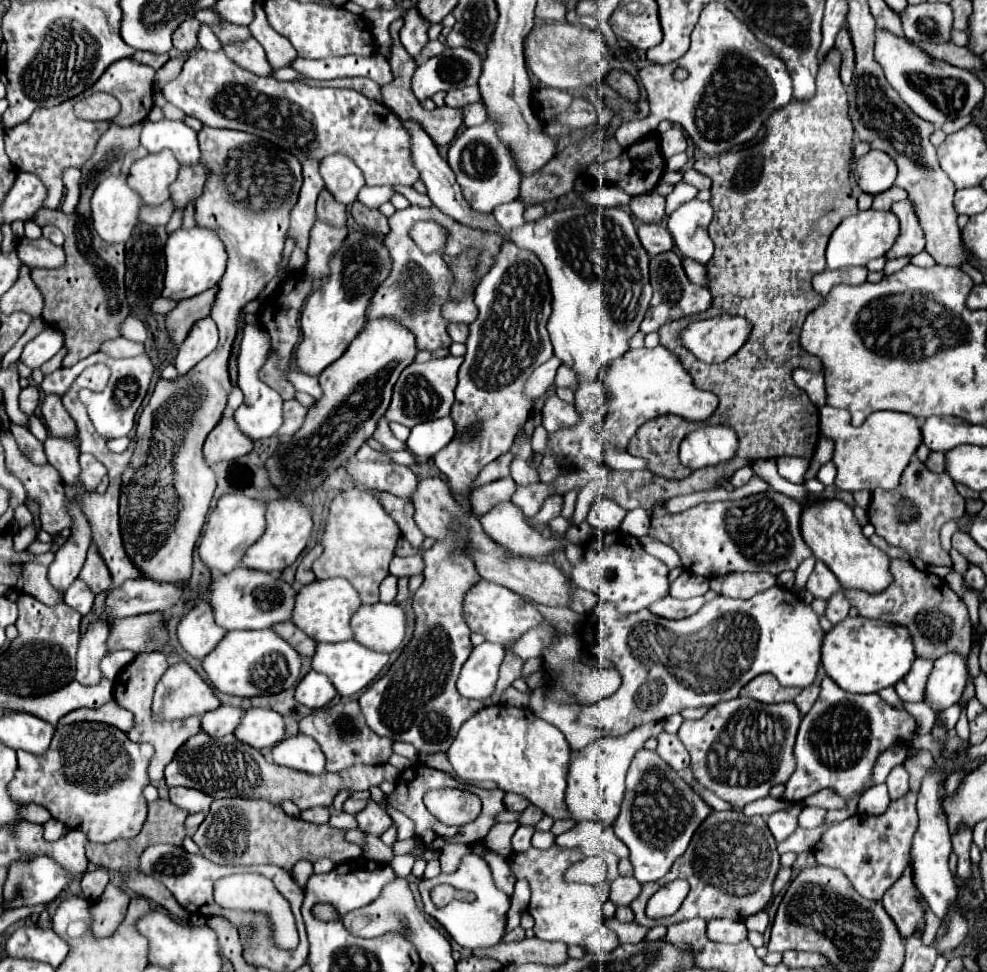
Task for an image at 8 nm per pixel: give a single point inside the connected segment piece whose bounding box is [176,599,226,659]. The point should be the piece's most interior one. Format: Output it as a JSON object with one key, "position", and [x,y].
{"position":[197,632]}

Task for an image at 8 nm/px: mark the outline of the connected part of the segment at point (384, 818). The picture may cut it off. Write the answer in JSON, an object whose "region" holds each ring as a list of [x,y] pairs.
{"region":[[[368,801],[366,809],[356,815],[356,821],[358,821],[358,827],[364,833],[372,833],[372,835],[378,835],[378,837],[392,825],[392,819],[386,813],[386,809],[376,805],[374,801]]]}

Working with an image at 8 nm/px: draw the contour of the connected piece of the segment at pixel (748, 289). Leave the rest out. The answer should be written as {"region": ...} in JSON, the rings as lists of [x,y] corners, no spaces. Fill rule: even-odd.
{"region":[[[830,49],[828,55],[824,57],[824,61],[822,61],[820,67],[818,67],[818,75],[816,75],[816,93],[814,93],[814,97],[812,97],[810,101],[796,101],[796,99],[792,99],[792,101],[790,101],[788,105],[784,105],[782,109],[776,109],[776,111],[766,119],[766,123],[764,123],[764,129],[766,129],[766,139],[764,139],[764,141],[754,143],[754,145],[748,145],[748,147],[742,147],[742,149],[738,149],[738,151],[722,153],[720,157],[718,157],[718,155],[716,155],[716,157],[702,157],[702,159],[698,159],[698,161],[694,163],[694,169],[696,169],[696,171],[700,171],[700,173],[704,173],[704,175],[708,175],[708,177],[712,179],[712,189],[710,189],[710,191],[712,191],[712,199],[710,199],[710,205],[714,207],[714,219],[712,219],[712,223],[710,223],[710,227],[708,227],[708,235],[710,235],[710,239],[714,241],[714,247],[716,247],[716,249],[714,249],[714,257],[712,257],[712,259],[708,261],[708,265],[706,265],[706,267],[708,267],[708,277],[710,277],[712,305],[710,305],[710,309],[704,311],[704,313],[708,313],[710,317],[720,315],[720,313],[724,313],[724,311],[728,311],[728,313],[732,313],[732,315],[738,313],[738,315],[748,317],[748,319],[752,321],[754,329],[752,329],[750,341],[740,349],[740,353],[736,353],[730,361],[724,361],[724,363],[720,363],[720,365],[686,365],[686,359],[690,357],[690,353],[688,353],[688,351],[674,339],[674,335],[668,333],[668,329],[680,329],[686,321],[672,321],[670,325],[662,325],[662,327],[658,329],[660,345],[666,347],[666,349],[670,349],[672,355],[674,355],[674,353],[680,355],[680,361],[682,361],[684,369],[690,373],[694,385],[696,385],[698,389],[712,391],[712,393],[720,399],[720,405],[718,405],[716,413],[714,413],[710,419],[702,421],[702,423],[690,423],[690,421],[684,421],[684,419],[676,415],[666,414],[657,417],[656,419],[652,419],[652,421],[648,421],[648,423],[644,423],[644,425],[636,431],[636,435],[632,437],[632,441],[630,441],[630,445],[628,445],[628,453],[630,453],[630,455],[636,455],[636,457],[644,457],[644,459],[648,459],[648,463],[650,463],[650,471],[654,471],[654,473],[658,473],[658,475],[662,475],[662,477],[666,477],[666,479],[684,479],[692,473],[690,469],[684,467],[684,465],[678,461],[678,445],[680,445],[680,441],[682,441],[690,431],[700,429],[700,427],[708,427],[708,425],[724,425],[724,427],[734,429],[736,435],[738,435],[738,453],[736,453],[734,459],[722,463],[720,467],[714,467],[716,468],[716,473],[718,473],[718,475],[714,477],[714,479],[716,479],[716,485],[714,485],[712,489],[718,488],[720,481],[730,481],[730,477],[734,475],[736,469],[740,469],[740,467],[744,467],[744,465],[750,465],[750,463],[756,461],[756,459],[774,459],[774,457],[780,457],[780,455],[806,457],[806,459],[810,459],[810,457],[814,455],[814,451],[816,451],[816,445],[818,445],[818,439],[820,439],[818,407],[808,399],[806,391],[800,389],[800,387],[792,381],[792,371],[798,369],[798,367],[800,367],[800,369],[808,369],[808,371],[814,371],[814,369],[820,369],[820,367],[822,367],[822,361],[820,361],[818,357],[816,357],[816,359],[810,359],[810,355],[800,347],[800,331],[802,331],[802,325],[804,325],[806,317],[808,317],[814,309],[818,309],[818,305],[822,305],[822,301],[824,301],[822,295],[814,293],[814,289],[812,289],[812,277],[814,277],[814,273],[820,273],[820,271],[826,269],[824,251],[826,251],[826,245],[828,245],[828,239],[830,239],[832,231],[842,223],[842,219],[846,219],[848,215],[858,213],[856,199],[854,199],[854,197],[850,195],[850,191],[848,191],[854,127],[852,127],[852,121],[850,121],[850,117],[848,117],[848,97],[846,97],[846,89],[844,89],[844,83],[840,81],[840,75],[838,75],[838,73],[840,73],[840,63],[842,63],[842,55],[838,53],[838,49]],[[842,181],[846,181],[846,189],[840,189],[840,183],[842,183]]]}

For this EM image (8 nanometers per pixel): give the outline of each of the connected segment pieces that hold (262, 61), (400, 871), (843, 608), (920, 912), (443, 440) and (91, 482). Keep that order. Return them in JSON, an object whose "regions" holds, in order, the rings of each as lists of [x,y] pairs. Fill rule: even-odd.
{"regions":[[[[250,37],[248,41],[240,41],[240,43],[228,43],[222,47],[226,57],[232,59],[238,67],[248,69],[256,75],[270,75],[272,67],[266,61],[266,53],[262,49],[262,45]]],[[[394,855],[390,861],[390,867],[394,869],[394,873],[398,877],[408,877],[414,861],[416,861],[416,857],[412,857],[412,855]]],[[[838,591],[834,595],[828,597],[828,607],[826,607],[826,617],[830,621],[842,621],[842,617],[848,615],[848,609],[850,609],[850,603],[848,599],[844,597],[844,591]]],[[[908,865],[902,877],[882,897],[882,905],[896,923],[902,939],[910,939],[916,931],[924,931],[924,907],[920,905],[920,901],[922,893],[914,883],[912,869]]],[[[442,417],[434,421],[426,421],[416,425],[410,431],[408,437],[408,449],[418,455],[418,457],[434,457],[442,447],[446,447],[452,437],[456,435],[454,431],[454,419],[452,417]]],[[[82,453],[80,461],[82,461],[82,481],[84,481],[84,487],[94,491],[108,471],[94,455],[84,455]]]]}

